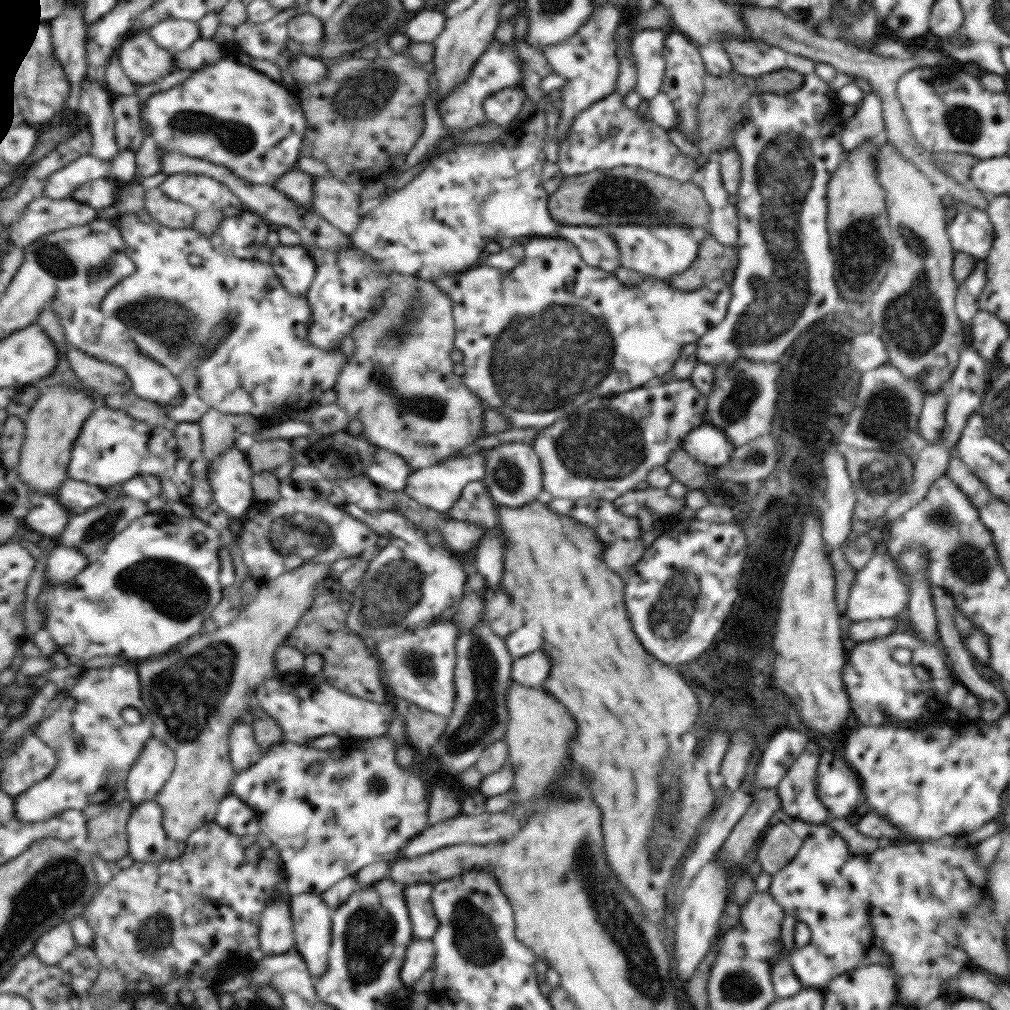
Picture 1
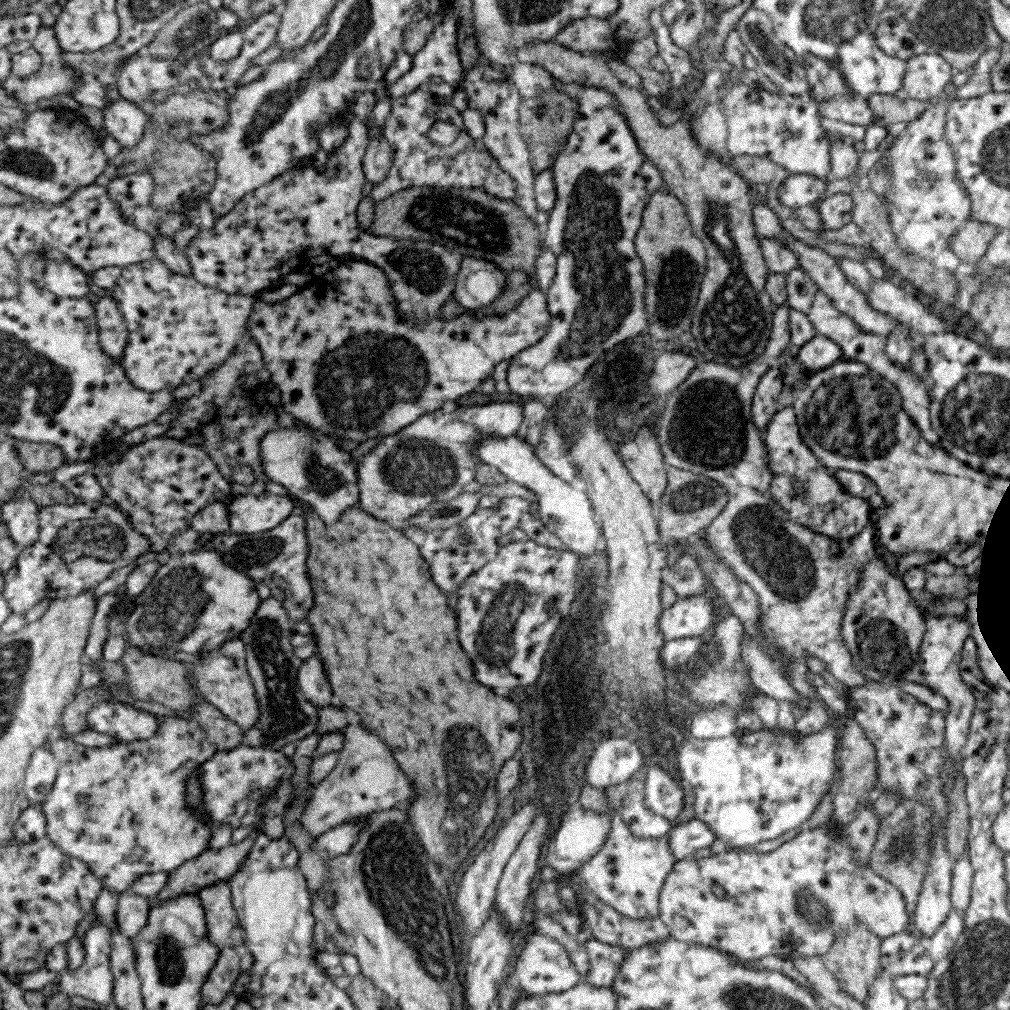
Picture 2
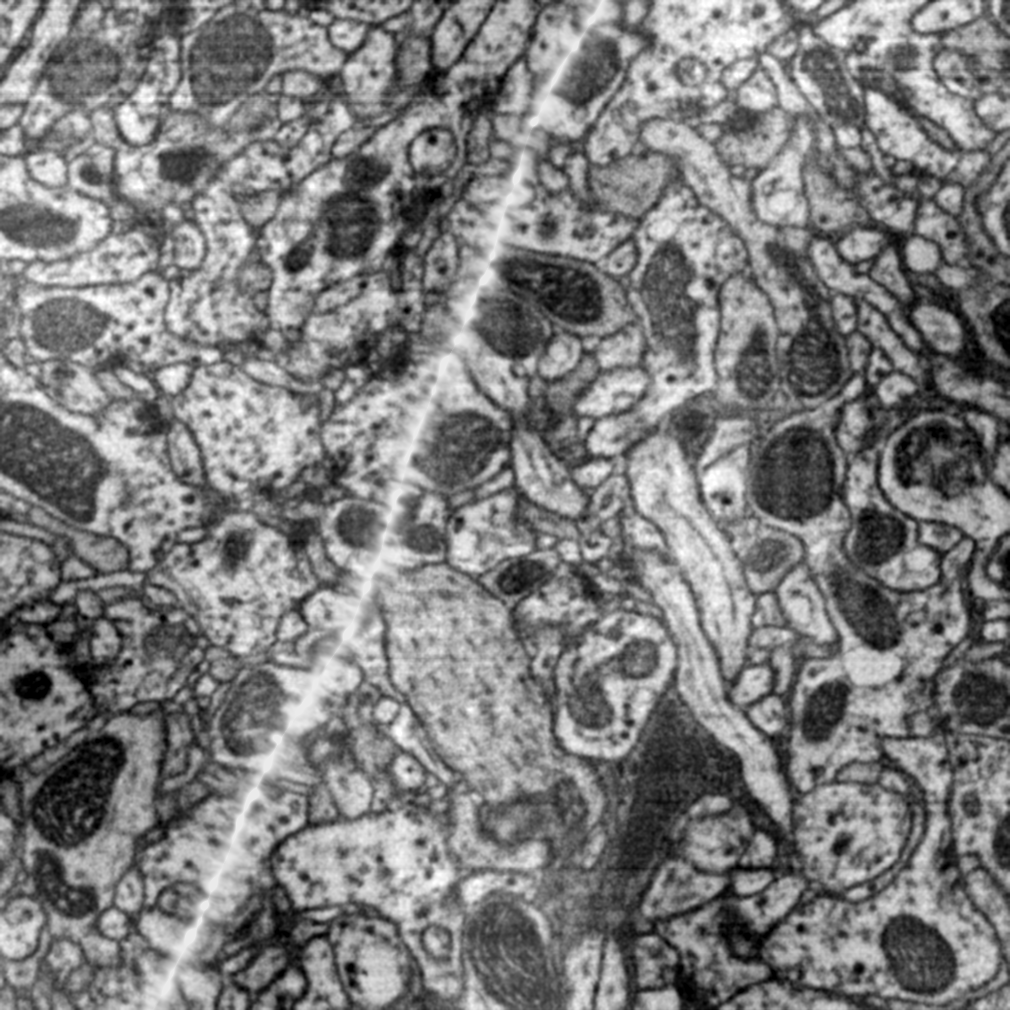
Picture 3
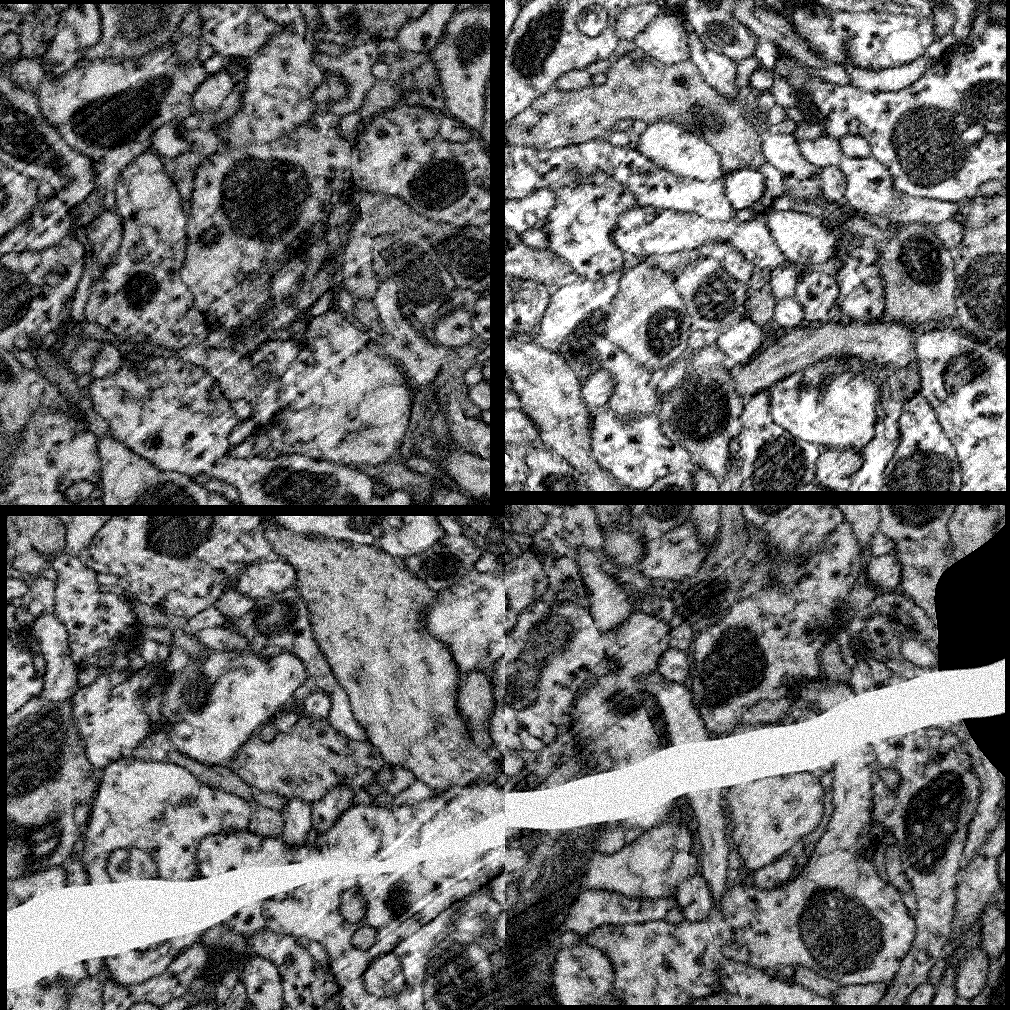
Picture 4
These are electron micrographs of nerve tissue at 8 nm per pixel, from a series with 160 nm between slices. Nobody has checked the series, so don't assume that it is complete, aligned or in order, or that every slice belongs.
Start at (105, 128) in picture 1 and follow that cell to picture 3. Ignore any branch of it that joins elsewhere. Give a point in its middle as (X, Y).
(110, 475)

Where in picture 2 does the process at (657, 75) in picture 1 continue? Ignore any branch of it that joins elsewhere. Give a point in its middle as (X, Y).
(440, 58)

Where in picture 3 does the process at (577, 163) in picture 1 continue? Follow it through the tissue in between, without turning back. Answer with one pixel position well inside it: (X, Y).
(557, 225)

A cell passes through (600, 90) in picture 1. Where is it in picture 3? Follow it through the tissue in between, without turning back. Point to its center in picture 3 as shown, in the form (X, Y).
(441, 262)

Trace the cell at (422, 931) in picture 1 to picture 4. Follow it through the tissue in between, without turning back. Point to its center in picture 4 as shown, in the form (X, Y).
(263, 980)

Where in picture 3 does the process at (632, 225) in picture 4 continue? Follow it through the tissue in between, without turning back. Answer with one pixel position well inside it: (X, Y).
(871, 322)

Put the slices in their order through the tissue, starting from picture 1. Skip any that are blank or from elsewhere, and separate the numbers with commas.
1, 2, 3, 4

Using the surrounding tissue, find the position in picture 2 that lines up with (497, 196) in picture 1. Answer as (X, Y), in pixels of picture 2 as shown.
(307, 220)

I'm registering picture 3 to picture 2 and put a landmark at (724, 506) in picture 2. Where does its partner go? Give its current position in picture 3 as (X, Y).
(810, 555)

